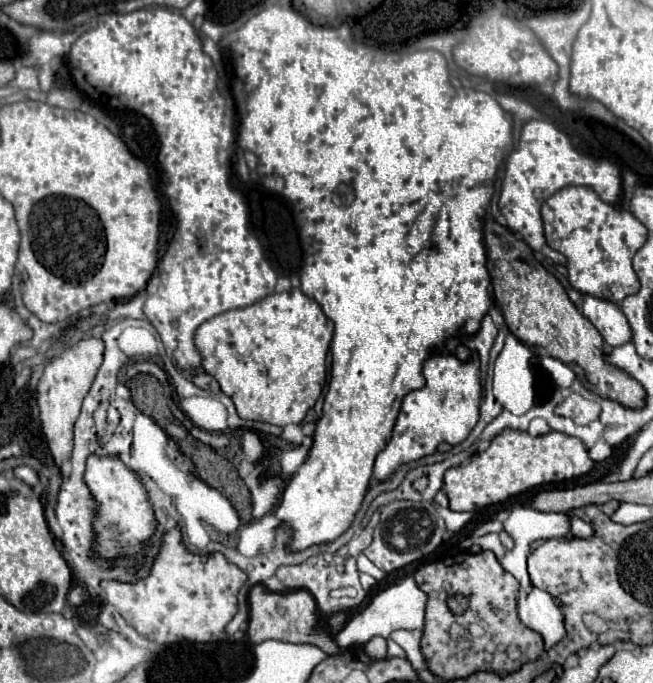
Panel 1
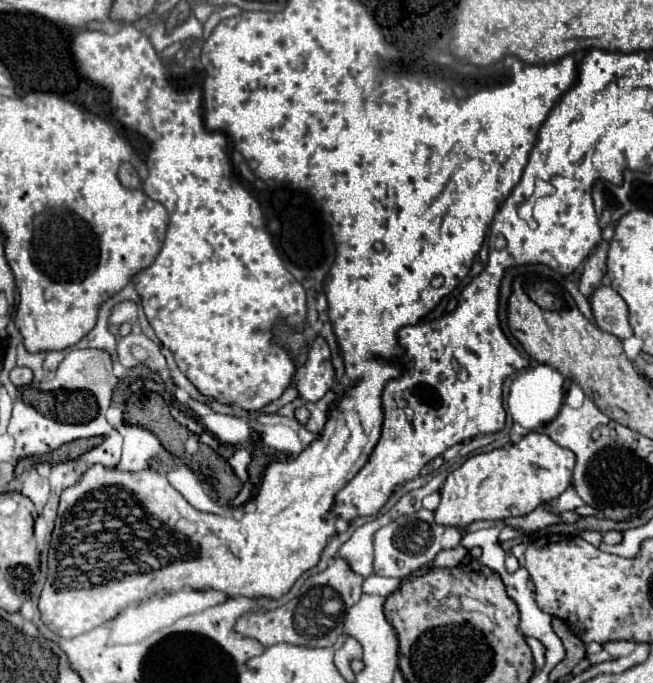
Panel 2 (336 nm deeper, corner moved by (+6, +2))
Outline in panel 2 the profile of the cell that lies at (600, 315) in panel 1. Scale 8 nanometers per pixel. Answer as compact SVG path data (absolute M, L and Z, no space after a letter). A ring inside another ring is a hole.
M600 286L592 294L590 304L592 304L596 324L604 332L610 332L610 334L618 336L620 340L632 336L632 328L628 322L628 306L614 288Z

